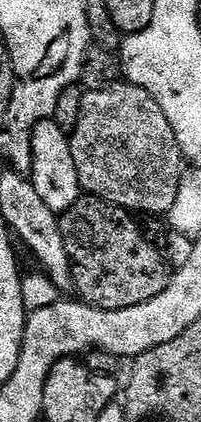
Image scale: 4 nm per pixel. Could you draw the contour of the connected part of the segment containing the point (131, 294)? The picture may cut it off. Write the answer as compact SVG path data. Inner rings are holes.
M93 197L78 199L72 209L61 212L62 236L74 274L73 290L78 291L81 302L115 311L144 305L144 301L164 293L171 276L168 263L163 252L142 236L134 219L124 208Z

